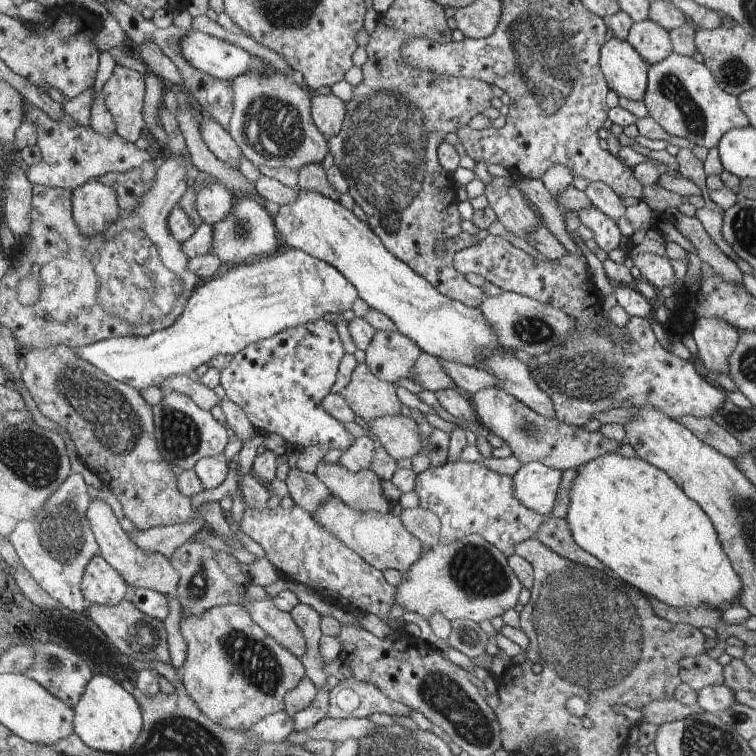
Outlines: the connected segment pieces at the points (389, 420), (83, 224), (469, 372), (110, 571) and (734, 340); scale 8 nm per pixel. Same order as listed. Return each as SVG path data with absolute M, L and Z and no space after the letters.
M401 412L367 422L370 436L376 437L394 460L412 458L421 449L419 428L414 419Z
M97 179L73 190L73 217L84 236L104 232L121 214L116 191Z
M438 359L444 366L445 373L451 378L453 384L467 395L477 390L497 386L497 377L487 370L468 366L446 359Z
M102 555L94 557L90 562L90 570L86 571L86 598L90 605L114 606L123 600L128 583Z
M698 317L690 326L690 332L698 347L698 357L706 370L726 373L728 357L739 341L739 332L726 321L716 317Z

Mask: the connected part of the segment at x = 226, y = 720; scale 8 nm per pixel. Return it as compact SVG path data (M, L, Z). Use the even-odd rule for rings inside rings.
M240 603L228 605L220 604L212 609L205 610L204 613L200 613L199 615L186 616L184 615L184 612L182 612L180 628L181 633L187 642L187 657L185 665L183 666L184 670L182 670L182 680L184 680L183 683L185 689L187 690L187 694L194 699L194 702L197 702L201 711L208 716L208 718L211 718L214 722L217 722L224 728L241 731L249 730L264 717L284 711L285 694L289 690L296 688L304 676L306 676L304 666L302 666L302 662L296 658L296 655L294 655L286 647L283 647L277 639L272 638L265 630L262 630L262 627L258 626L257 622L254 622L254 619L246 606L241 605Z

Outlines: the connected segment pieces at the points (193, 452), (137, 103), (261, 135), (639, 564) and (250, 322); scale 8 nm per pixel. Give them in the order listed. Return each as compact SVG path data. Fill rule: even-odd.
M165 391L160 404L153 406L153 417L156 424L156 437L161 453L172 466L189 471L204 456L220 456L228 444L226 428L214 420L212 413L202 410L187 395L178 391Z
M122 62L114 67L112 75L103 86L105 102L116 122L116 133L131 143L135 143L145 134L146 124L143 115L145 87L144 75L125 67Z
M268 62L263 71L254 69L242 73L233 81L234 114L227 130L254 167L267 166L271 169L286 167L300 172L303 166L321 163L324 160L329 151L328 137L321 133L321 129L313 121L313 116L310 116L310 96L306 89L294 84L294 79L289 79L289 76L275 69Z
M608 453L578 468L569 488L565 519L580 548L609 566L620 580L648 597L657 598L676 610L692 605L724 612L738 603L742 583L722 548L711 518L669 474L643 458Z
M284 247L282 252L276 252L257 263L230 267L208 281L201 282L200 287L189 297L182 317L168 329L154 331L146 336L104 339L78 349L79 357L91 362L113 379L138 391L150 386L159 387L162 381L170 376L188 375L201 364L209 365L211 358L218 354L235 355L253 342L273 337L281 330L303 325L308 321L317 321L324 318L324 314L346 312L350 310L356 296L358 296L357 287L337 267L300 249Z

